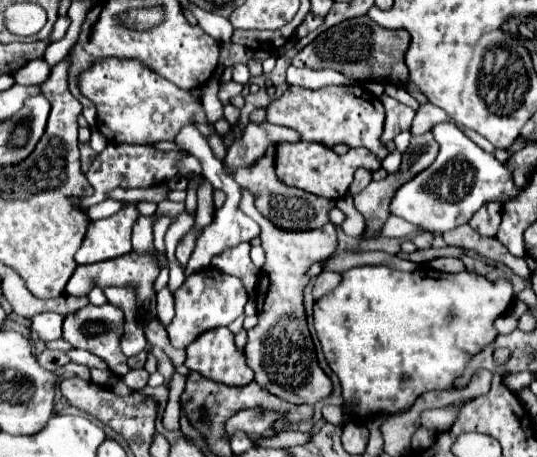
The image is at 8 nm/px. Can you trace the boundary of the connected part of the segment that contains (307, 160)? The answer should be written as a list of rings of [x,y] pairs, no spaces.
[[[282,142],[276,150],[276,174],[284,184],[302,188],[306,192],[312,192],[316,196],[324,196],[330,200],[338,200],[348,192],[348,186],[354,180],[354,172],[358,168],[366,168],[370,172],[376,172],[382,168],[382,162],[378,156],[366,148],[350,148],[346,154],[336,154],[334,150],[322,146],[322,144],[310,144],[310,142]]]

